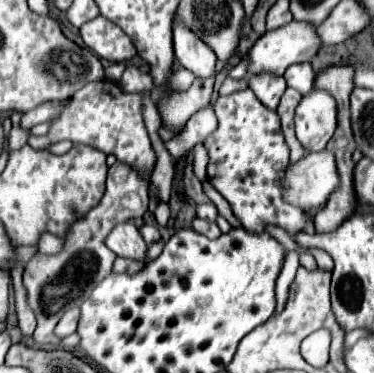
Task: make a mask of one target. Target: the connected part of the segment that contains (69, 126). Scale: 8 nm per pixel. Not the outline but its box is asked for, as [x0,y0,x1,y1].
[28,80,156,180]

